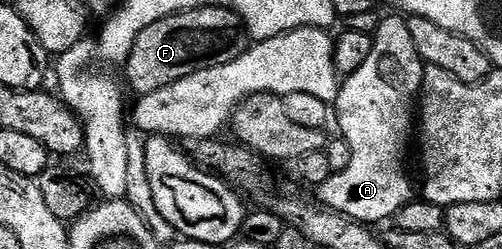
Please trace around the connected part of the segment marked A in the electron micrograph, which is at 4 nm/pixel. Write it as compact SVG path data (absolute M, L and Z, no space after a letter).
M400 16L392 17L396 18L381 17L372 35L370 56L366 56L358 72L343 79L342 137L350 144L350 165L332 173L330 180L318 188L323 205L365 224L377 224L383 218L395 219L398 211L414 198L412 182L404 167L404 149L408 146L408 133L414 130L414 107L426 64L418 56L418 48L414 48L407 21Z

